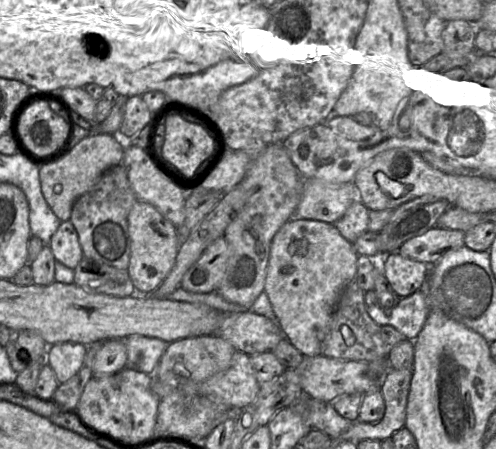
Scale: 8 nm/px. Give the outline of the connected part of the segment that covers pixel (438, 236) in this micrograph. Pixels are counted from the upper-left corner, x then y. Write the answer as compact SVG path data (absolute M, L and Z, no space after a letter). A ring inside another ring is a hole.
M433 227L425 233L410 238L398 249L401 255L433 265L448 251L462 247L465 232Z

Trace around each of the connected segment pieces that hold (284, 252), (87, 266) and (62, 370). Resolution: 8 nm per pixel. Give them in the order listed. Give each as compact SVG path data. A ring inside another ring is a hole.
M294 218L273 237L266 292L285 338L305 357L322 354L322 343L346 286L355 280L358 253L331 223Z
M83 257L74 269L74 283L83 290L114 297L130 297L136 288L128 269L118 269Z
M59 343L48 348L46 364L53 370L59 384L72 379L81 369L88 346L75 343Z

